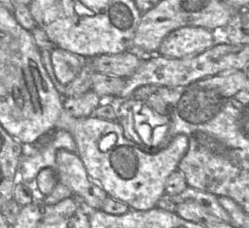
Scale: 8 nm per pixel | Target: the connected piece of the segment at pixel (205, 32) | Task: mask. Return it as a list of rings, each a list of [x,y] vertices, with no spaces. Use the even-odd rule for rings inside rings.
[[[185,26],[170,32],[160,44],[158,54],[185,58],[211,48],[218,40],[217,32],[198,26]]]

